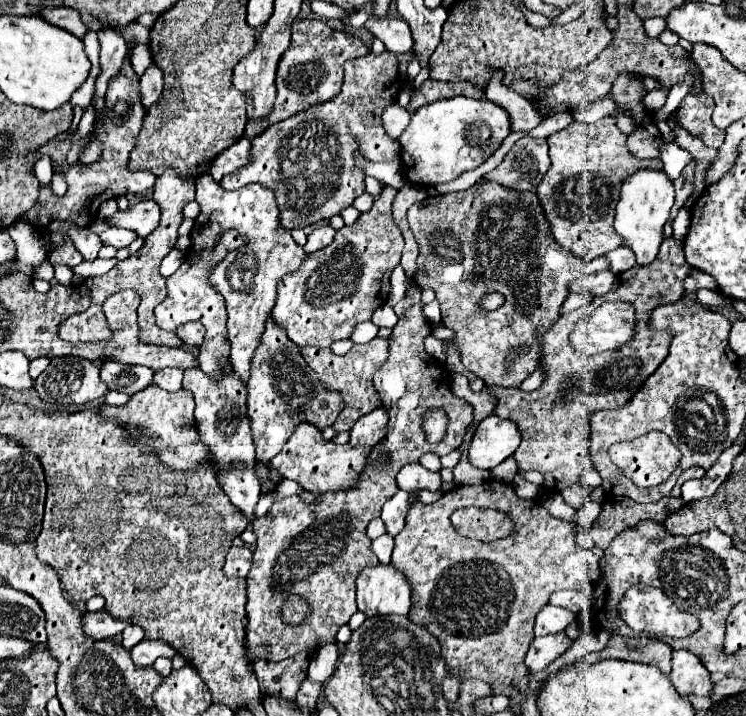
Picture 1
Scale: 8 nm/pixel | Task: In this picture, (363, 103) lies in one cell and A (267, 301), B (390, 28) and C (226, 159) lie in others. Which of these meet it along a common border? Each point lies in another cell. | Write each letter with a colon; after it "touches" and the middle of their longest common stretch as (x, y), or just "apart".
A: touches (245, 185)
B: touches (397, 55)
C: touches (244, 164)

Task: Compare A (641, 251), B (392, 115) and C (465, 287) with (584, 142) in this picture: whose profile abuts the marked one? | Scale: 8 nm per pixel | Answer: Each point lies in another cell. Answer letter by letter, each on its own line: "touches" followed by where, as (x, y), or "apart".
A: touches (617, 198)
B: apart
C: touches (547, 221)

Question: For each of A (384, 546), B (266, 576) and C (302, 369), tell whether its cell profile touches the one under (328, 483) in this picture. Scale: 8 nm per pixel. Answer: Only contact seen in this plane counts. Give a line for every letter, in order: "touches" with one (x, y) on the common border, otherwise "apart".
A: apart
B: touches (354, 484)
C: touches (291, 433)

